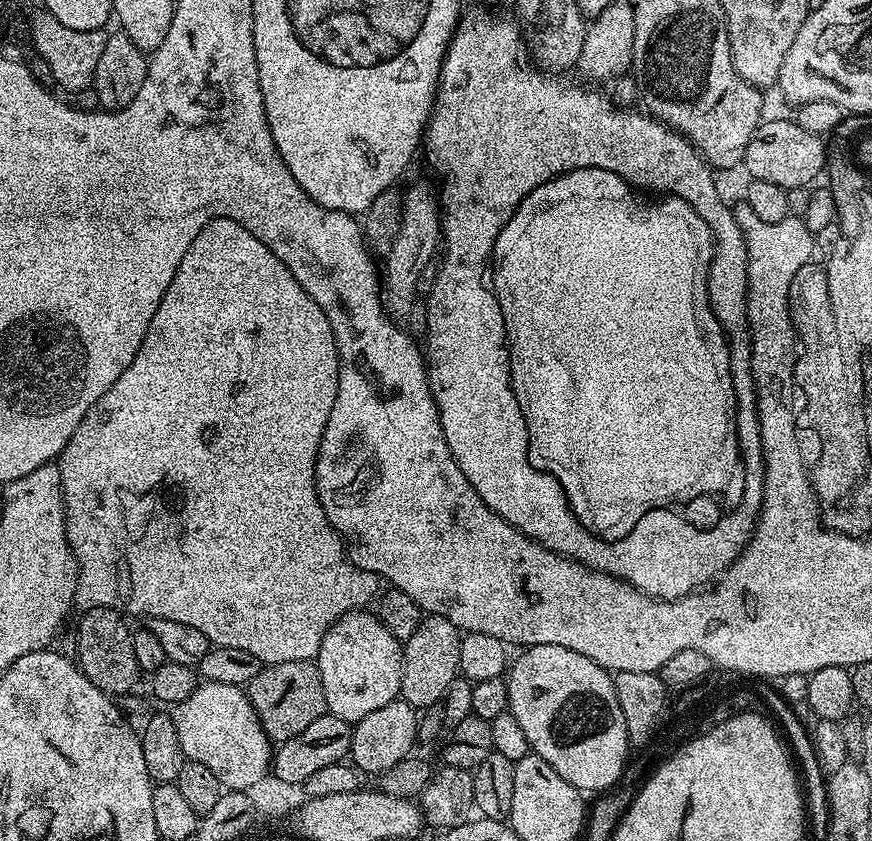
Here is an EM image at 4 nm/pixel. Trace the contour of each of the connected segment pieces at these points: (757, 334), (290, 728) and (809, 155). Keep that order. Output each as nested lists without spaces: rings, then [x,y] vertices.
[[[747,202],[735,205],[734,211],[748,251],[748,330],[752,341],[752,369],[766,372],[768,366],[772,378],[782,376],[790,382],[795,376],[794,322],[788,301],[790,286],[794,274],[809,263],[814,233],[798,216],[788,215],[782,222],[762,222]]]
[[[310,660],[263,665],[260,672],[254,674],[252,681],[246,685],[246,691],[258,714],[262,730],[273,742],[283,742],[294,738],[294,734],[302,734],[302,730],[306,730],[306,726],[310,726],[310,722],[315,722],[316,719],[322,718],[328,712],[326,690],[322,690],[320,672],[316,669],[315,663]]]
[[[765,119],[754,130],[750,142],[744,151],[742,168],[745,168],[751,179],[762,182],[774,182],[774,186],[809,187],[816,175],[826,168],[825,141],[821,137],[810,134],[810,130],[802,130],[795,119],[768,120]]]

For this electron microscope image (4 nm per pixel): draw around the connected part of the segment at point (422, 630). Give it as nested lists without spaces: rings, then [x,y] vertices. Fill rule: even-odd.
[[[428,614],[421,619],[418,630],[414,630],[414,634],[410,634],[410,638],[402,644],[404,661],[399,699],[405,700],[411,708],[417,710],[435,708],[443,701],[448,687],[458,678],[461,635],[460,629],[446,618]]]

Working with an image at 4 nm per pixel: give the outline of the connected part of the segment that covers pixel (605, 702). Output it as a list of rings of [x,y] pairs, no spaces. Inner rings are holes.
[[[534,644],[523,649],[520,657],[511,661],[506,672],[508,682],[508,711],[518,718],[526,734],[529,749],[540,756],[570,786],[579,788],[581,793],[600,794],[611,789],[616,779],[624,772],[630,745],[626,734],[626,718],[622,718],[622,706],[618,706],[618,694],[614,694],[613,673],[598,666],[586,654],[566,650],[566,646]]]

